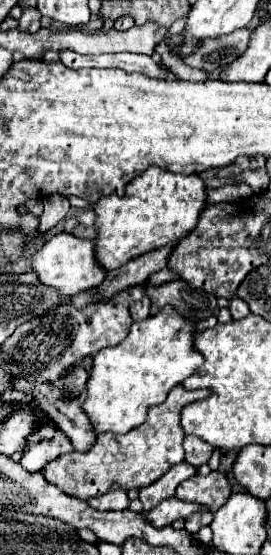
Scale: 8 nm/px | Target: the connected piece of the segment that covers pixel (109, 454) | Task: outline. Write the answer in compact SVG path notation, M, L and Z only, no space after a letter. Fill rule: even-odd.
M175 386L167 396L167 402L163 402L163 406L153 406L141 426L125 434L103 432L97 436L97 442L91 446L91 450L63 454L55 462L49 462L43 474L45 478L49 478L49 482L55 482L61 490L65 490L65 494L83 500L105 494L113 486L121 486L125 490L147 486L161 478L171 466L183 462L185 432L181 428L181 410L195 400L207 398L209 394L211 390L207 388L185 390L183 386ZM67 478L71 478L71 482L67 482Z

